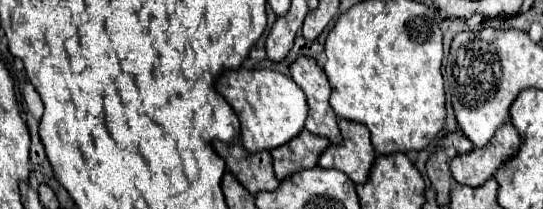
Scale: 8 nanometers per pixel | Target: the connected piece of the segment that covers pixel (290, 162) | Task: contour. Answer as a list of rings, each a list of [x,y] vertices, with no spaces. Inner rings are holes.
[[[301,131],[293,141],[271,151],[275,177],[283,181],[287,175],[293,175],[303,169],[317,167],[319,155],[329,147],[329,139],[313,135],[309,131]]]

